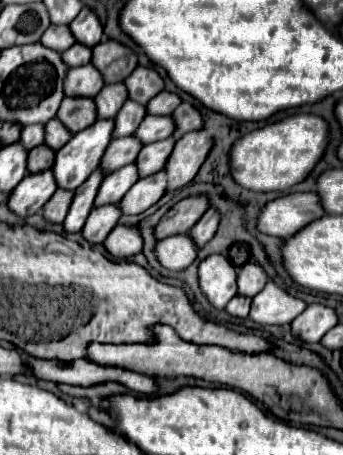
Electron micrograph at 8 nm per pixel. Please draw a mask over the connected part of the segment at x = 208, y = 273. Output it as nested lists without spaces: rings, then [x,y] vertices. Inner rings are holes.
[[[224,253],[208,255],[200,267],[200,287],[216,309],[224,309],[226,303],[238,293],[236,267]]]

